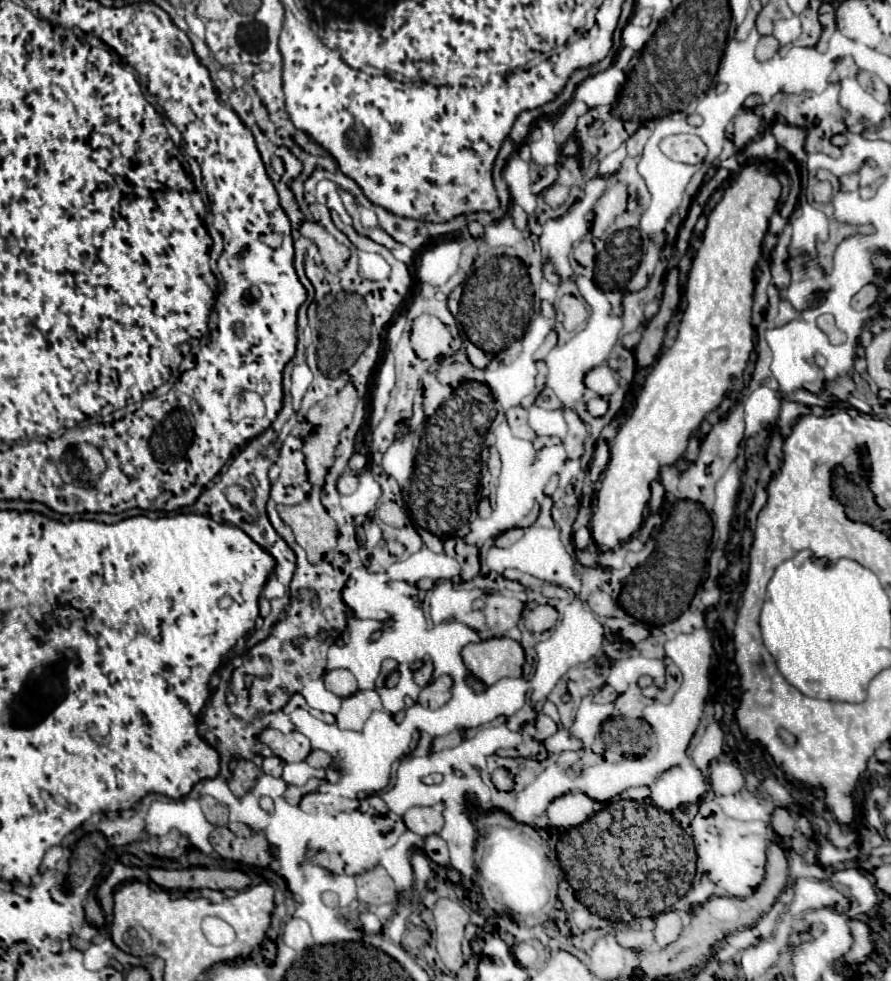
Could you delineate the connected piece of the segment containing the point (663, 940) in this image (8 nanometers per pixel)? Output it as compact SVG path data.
M672 909L657 915L655 923L655 939L665 946L674 942L683 928L678 912Z

